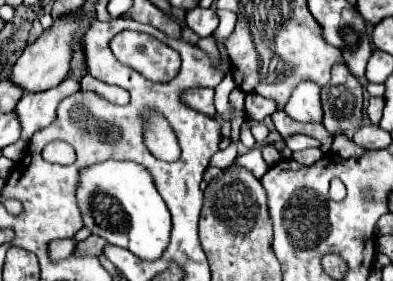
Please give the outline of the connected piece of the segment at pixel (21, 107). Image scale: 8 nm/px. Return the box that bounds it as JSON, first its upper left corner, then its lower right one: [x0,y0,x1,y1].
[16,79,80,143]

